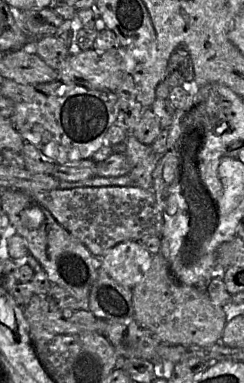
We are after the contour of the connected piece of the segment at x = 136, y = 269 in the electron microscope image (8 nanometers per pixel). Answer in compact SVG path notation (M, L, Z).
M138 241L121 242L100 258L100 268L117 283L133 289L146 275L153 255Z

